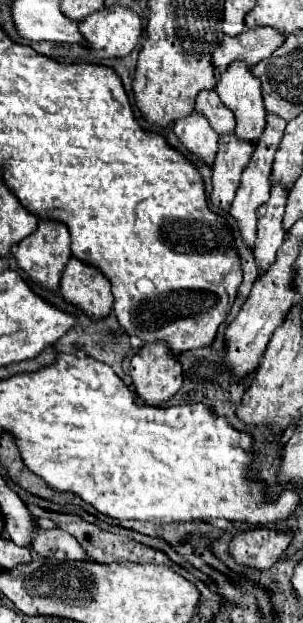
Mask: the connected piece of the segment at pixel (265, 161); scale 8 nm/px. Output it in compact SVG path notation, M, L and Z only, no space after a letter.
M268 114L266 116L266 128L260 136L260 140L256 142L256 150L252 154L252 162L248 162L248 166L244 168L236 198L230 206L230 214L240 222L240 230L242 230L242 238L244 242L254 248L254 240L256 240L256 210L258 206L262 206L268 198L270 198L270 172L272 172L272 162L274 162L274 154L282 142L282 134L284 134L286 122L282 118L276 118L276 114Z

